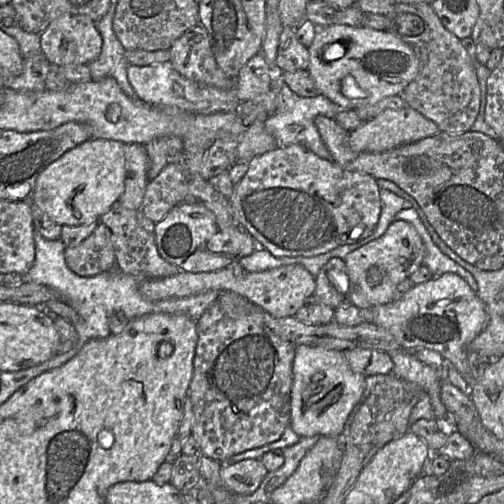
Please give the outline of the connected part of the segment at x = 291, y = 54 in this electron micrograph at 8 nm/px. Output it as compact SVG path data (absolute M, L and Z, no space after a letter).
M284 27L274 64L276 72L307 70L309 66L308 48L299 42L296 29Z

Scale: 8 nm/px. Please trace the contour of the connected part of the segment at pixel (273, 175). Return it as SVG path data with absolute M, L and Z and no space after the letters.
M302 145L281 146L254 157L248 163L248 170L244 177L235 185L229 204L237 223L259 243L261 248L276 257L313 257L341 245L356 243L371 234L381 212L380 187L375 178L365 173L345 169L334 161L319 157Z

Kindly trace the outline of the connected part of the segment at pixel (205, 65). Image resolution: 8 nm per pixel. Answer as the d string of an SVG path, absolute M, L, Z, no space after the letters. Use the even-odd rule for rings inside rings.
M200 24L188 29L177 40L175 40L169 49L172 63L175 70L183 77L192 81L214 86L221 89L230 89L235 87L235 80L229 78L218 66L211 48L211 42L206 29Z

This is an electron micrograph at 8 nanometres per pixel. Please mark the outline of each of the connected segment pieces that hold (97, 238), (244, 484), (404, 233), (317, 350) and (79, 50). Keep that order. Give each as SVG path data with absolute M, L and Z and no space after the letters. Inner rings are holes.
M99 221L95 230L75 247L65 248L67 266L79 276L96 276L116 262L111 231Z
M257 458L223 464L220 469L220 476L226 488L234 494L243 495L255 492L267 473L267 468Z
M394 220L379 238L350 252L345 258L350 304L371 308L393 300L397 285L423 265L425 247L414 226Z
M296 345L295 347L292 376L290 426L294 432L300 437L311 437L315 435L339 437L349 414L363 394L365 389L365 376L351 369L343 351L307 345Z
M66 13L54 19L39 34L42 54L51 64L88 64L102 48L95 22L83 14Z

